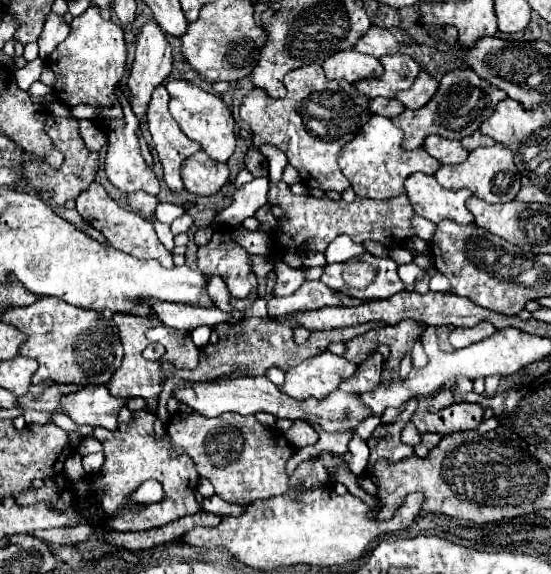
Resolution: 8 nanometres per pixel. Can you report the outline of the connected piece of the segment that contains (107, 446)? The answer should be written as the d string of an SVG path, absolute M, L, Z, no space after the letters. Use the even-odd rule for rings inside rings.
M135 411L131 421L129 423L121 423L115 431L107 431L107 429L101 429L101 427L95 427L93 429L93 437L97 441L101 441L103 445L103 453L105 453L105 463L101 465L101 469L93 475L87 477L87 483L89 483L89 497L91 499L97 499L97 503L101 505L101 509L107 513L109 521L107 525L115 531L143 531L143 529L153 529L153 527L163 527L179 517L185 517L185 515L191 515L197 513L197 511L203 511L202 507L199 507L199 503L195 501L195 493L193 489L196 489L198 483L198 473L195 471L195 465L189 457L169 457L169 435L157 439L155 437L155 431L153 431L153 423L157 421L157 417L153 413L143 413L143 411ZM147 479L155 479L163 485L163 499L159 503L145 503L141 505L141 509L137 509L137 503L129 501L129 495Z

